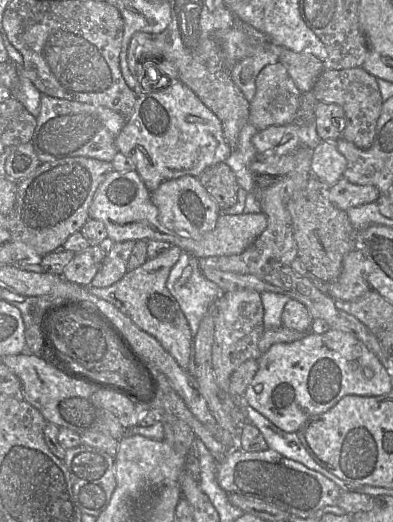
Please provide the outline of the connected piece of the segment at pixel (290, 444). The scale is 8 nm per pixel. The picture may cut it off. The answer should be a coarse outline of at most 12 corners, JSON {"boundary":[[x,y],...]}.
{"boundary":[[246,403],[247,420],[269,449],[298,461],[335,482],[342,491],[356,485],[316,463],[296,432],[283,431]]}

